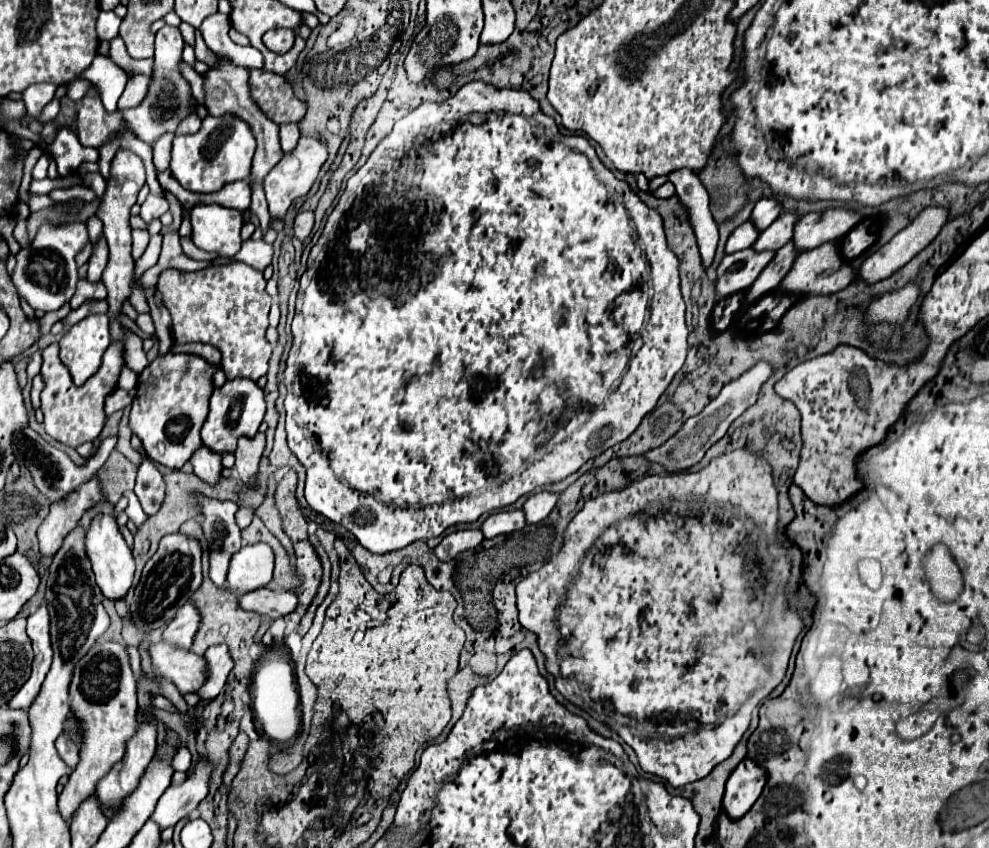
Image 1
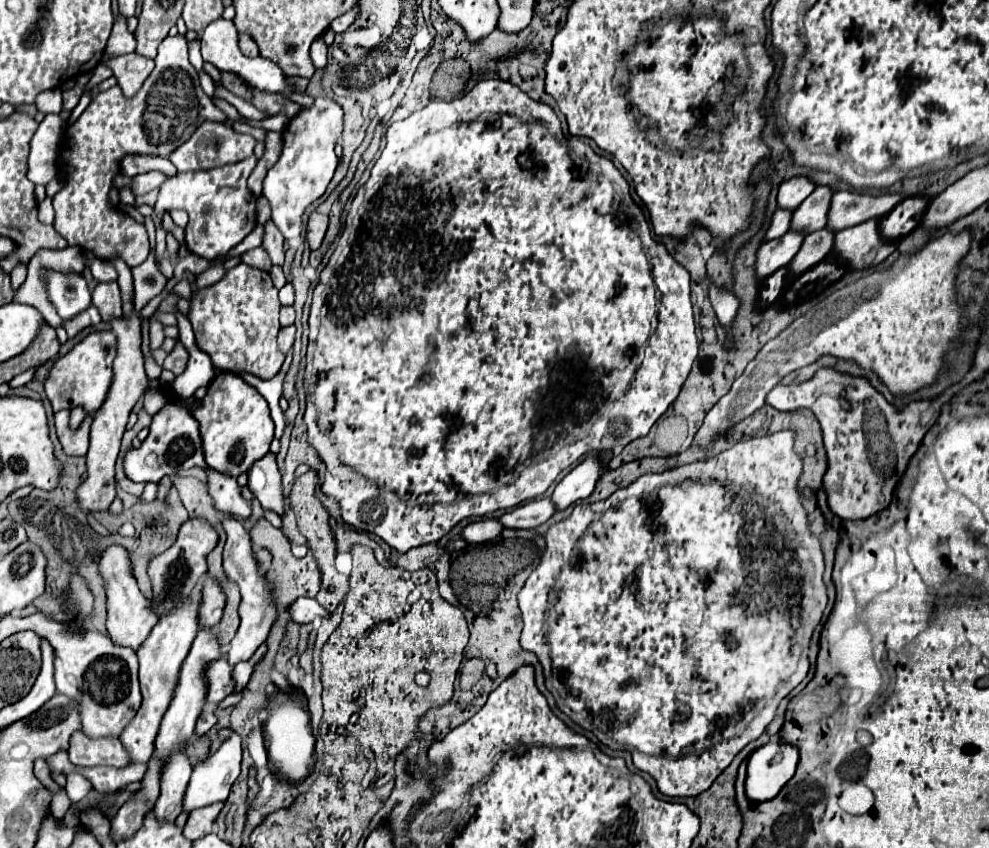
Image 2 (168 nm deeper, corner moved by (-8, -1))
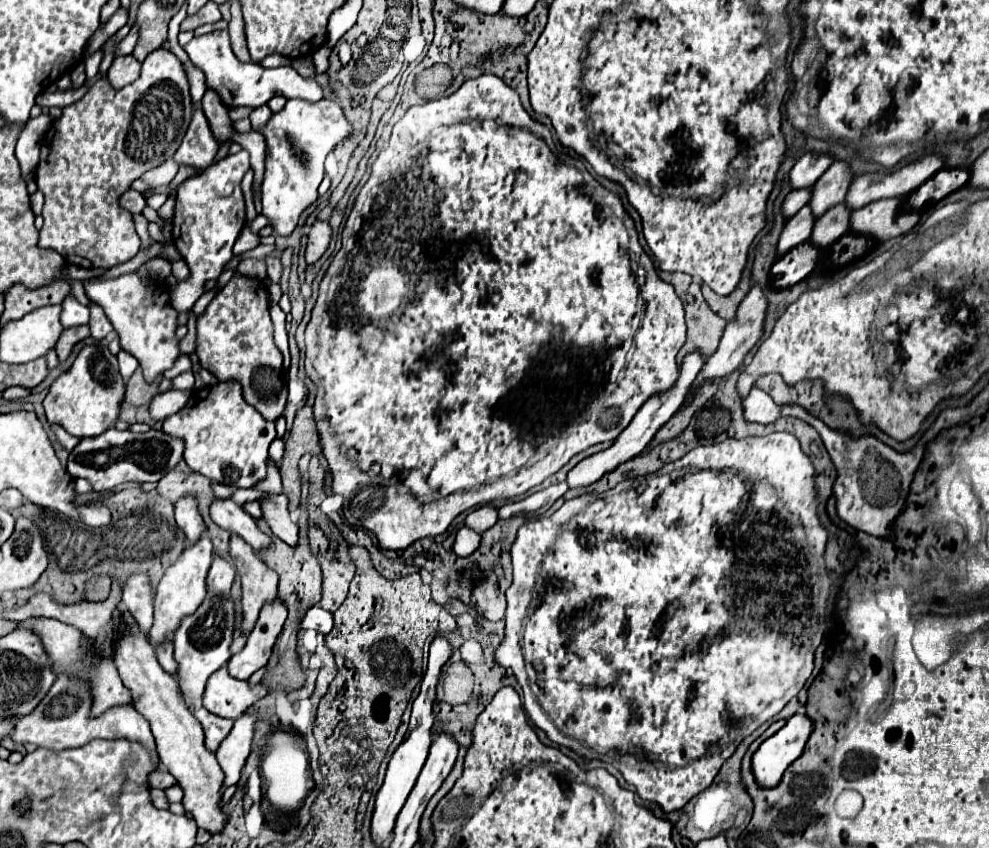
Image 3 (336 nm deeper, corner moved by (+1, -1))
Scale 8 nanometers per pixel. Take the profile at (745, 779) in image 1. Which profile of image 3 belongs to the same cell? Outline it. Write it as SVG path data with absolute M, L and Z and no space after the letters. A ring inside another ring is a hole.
M793 715L785 727L763 741L751 757L751 771L761 789L777 787L785 769L801 755L813 723L805 715Z

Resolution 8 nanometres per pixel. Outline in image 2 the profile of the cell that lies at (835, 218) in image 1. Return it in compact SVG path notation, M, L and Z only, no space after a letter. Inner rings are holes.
M838 191L830 205L828 229L840 231L840 229L864 223L872 217L882 217L900 201L902 201L900 193L866 195L856 191Z

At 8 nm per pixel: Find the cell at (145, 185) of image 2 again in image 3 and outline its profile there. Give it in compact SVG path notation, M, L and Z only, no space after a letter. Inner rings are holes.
M169 159L169 161L165 161L163 165L159 165L159 167L151 169L151 171L145 171L145 173L141 175L141 179L143 179L149 187L169 185L169 181L177 175L177 169L179 169L179 165L177 165L173 159Z

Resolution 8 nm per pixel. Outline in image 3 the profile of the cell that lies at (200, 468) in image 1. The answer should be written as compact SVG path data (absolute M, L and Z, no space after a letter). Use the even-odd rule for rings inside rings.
M213 499L209 513L219 527L243 537L253 549L261 549L269 545L269 537L259 531L259 527L255 525L255 519L231 499Z

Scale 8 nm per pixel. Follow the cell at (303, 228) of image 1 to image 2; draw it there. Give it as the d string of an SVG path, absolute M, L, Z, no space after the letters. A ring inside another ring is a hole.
M314 211L314 213L310 215L308 231L306 231L306 239L308 239L308 243L310 243L310 249L318 249L318 247L322 245L322 239L324 239L324 235L326 235L326 231L328 231L328 223L330 223L328 215L322 215L322 213L318 213L318 211Z

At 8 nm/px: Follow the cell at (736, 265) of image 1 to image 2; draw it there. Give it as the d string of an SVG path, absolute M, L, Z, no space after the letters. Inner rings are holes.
M788 231L784 237L774 239L774 241L766 241L760 251L758 251L758 259L756 259L756 273L758 277L768 277L774 271L786 267L794 255L798 253L802 241L804 241L806 233L802 231Z

